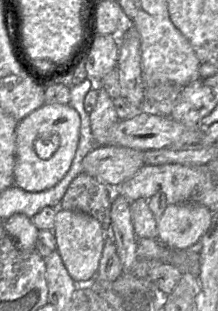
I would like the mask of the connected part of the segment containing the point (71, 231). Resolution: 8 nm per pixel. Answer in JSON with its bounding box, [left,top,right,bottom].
[53,208,106,282]

